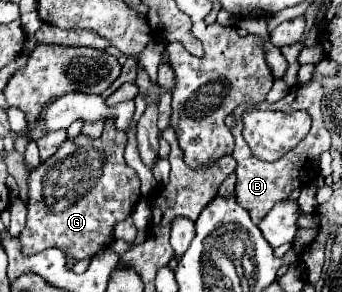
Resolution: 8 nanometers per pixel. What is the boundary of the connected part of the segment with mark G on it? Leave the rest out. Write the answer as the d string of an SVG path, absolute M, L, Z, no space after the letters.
M104 127L99 139L87 139L85 135L79 135L75 139L65 141L59 151L43 161L31 175L29 175L29 201L27 201L27 225L23 233L19 235L19 241L25 249L25 253L35 255L39 251L45 251L49 247L57 247L67 257L67 267L71 269L79 259L91 259L99 251L107 249L115 237L113 227L127 219L137 205L141 193L139 193L139 177L137 173L127 167L123 149L127 145L127 135L124 131L113 127Z

